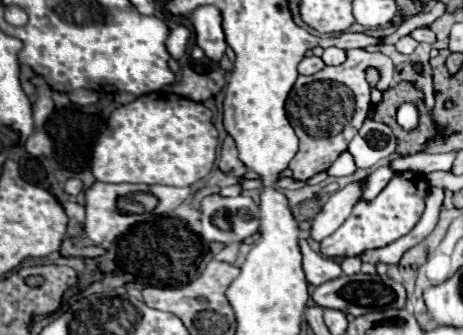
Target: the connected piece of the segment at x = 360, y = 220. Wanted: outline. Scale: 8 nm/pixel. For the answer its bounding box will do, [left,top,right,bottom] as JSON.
[320,171,428,257]

